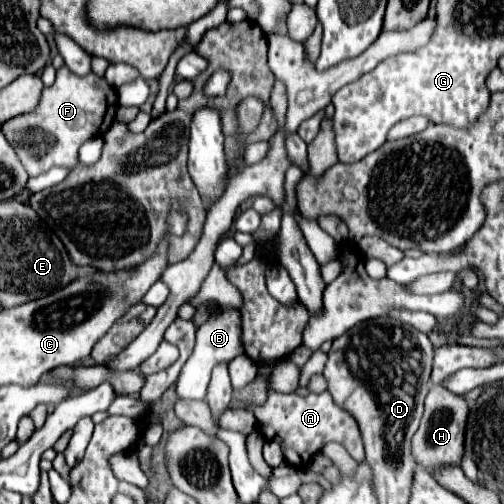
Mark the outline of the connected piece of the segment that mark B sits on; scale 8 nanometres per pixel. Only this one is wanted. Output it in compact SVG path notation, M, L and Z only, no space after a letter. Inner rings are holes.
M218 308L212 312L212 316L198 328L196 332L196 346L192 356L186 360L180 376L178 376L178 384L176 384L176 392L180 398L188 400L204 400L206 398L206 388L210 382L210 372L214 368L214 364L218 362L230 362L236 356L242 354L242 340L240 340L240 326L242 326L242 316L236 308Z

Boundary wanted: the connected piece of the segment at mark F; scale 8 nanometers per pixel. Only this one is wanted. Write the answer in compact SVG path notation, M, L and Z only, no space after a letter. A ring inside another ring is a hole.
M62 66L56 72L56 82L50 88L42 90L42 98L40 98L38 106L34 108L34 112L10 118L10 122L8 122L8 142L16 148L16 154L22 162L22 166L26 168L28 176L44 174L52 166L74 168L78 164L78 148L86 140L90 140L96 134L108 130L108 126L114 122L116 108L118 108L118 96L116 96L116 90L110 88L110 110L108 110L106 90L108 90L108 84L106 84L104 78L100 78L96 74L76 76L66 66ZM34 128L46 132L46 138L44 138L46 154L38 152L40 144L28 146L28 144L20 142L20 134L24 134L28 130L34 130Z

